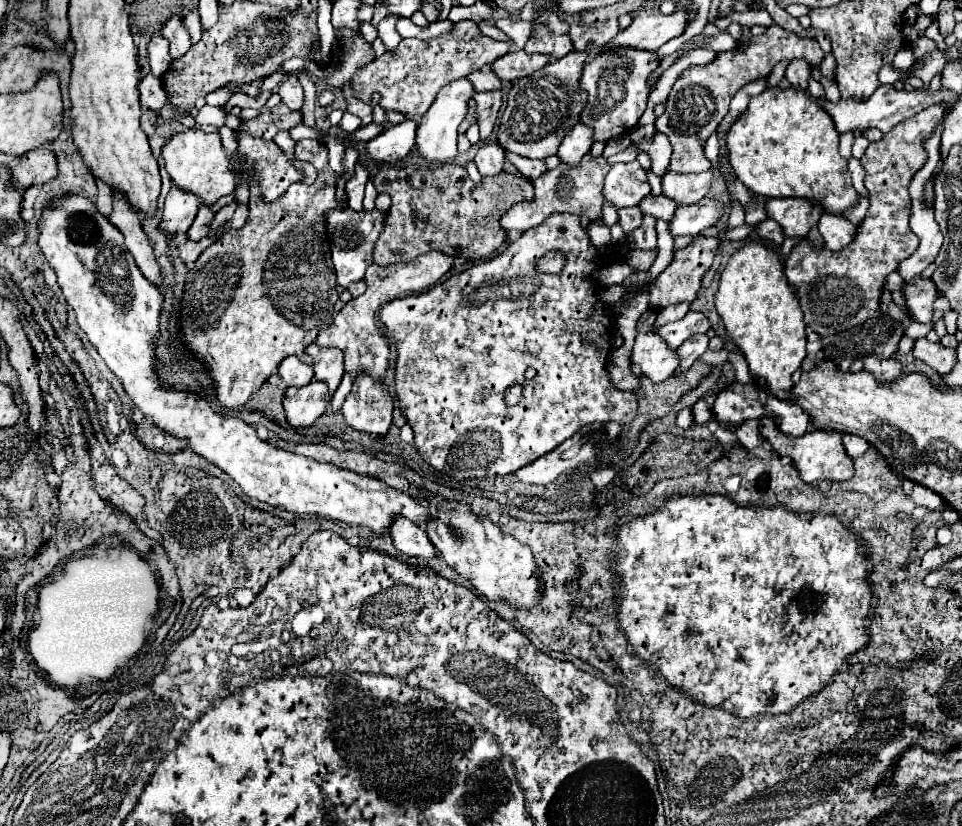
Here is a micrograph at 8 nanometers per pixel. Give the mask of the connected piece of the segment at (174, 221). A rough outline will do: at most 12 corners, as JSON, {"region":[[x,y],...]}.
{"region":[[172,188],[166,196],[160,230],[186,234],[200,200]]}

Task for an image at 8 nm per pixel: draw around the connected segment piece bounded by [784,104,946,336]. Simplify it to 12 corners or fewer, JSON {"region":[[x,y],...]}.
{"region":[[944,104],[896,124],[860,160],[870,208],[842,252],[802,238],[784,274],[804,324],[876,316],[916,250],[908,186]]}

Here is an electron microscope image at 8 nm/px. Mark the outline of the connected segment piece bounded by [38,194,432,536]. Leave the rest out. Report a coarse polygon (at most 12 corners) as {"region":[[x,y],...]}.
{"region":[[80,194],[38,246],[130,400],[246,496],[374,536],[426,506],[154,380],[162,294]]}

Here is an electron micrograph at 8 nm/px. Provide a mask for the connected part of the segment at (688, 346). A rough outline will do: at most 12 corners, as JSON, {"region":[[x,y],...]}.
{"region":[[706,334],[690,336],[678,346],[678,368],[684,372],[708,348]]}

